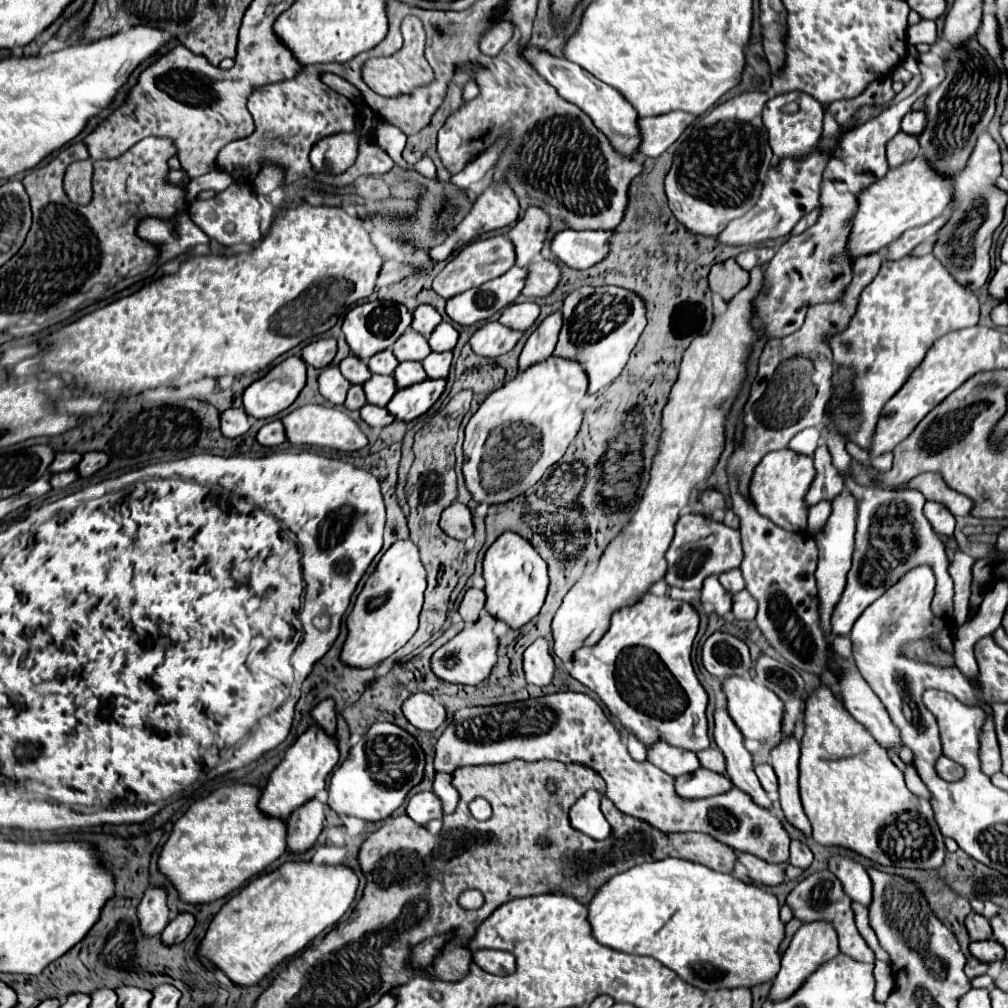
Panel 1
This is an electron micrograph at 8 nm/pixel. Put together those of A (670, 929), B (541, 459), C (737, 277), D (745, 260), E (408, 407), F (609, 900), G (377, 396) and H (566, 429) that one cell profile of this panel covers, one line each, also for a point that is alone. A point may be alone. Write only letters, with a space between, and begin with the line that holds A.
A F
B H
C
D
E
G

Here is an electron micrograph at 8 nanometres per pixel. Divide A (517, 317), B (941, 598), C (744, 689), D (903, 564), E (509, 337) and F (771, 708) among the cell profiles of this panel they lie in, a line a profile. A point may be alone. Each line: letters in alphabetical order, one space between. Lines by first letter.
A
B D
C F
E

